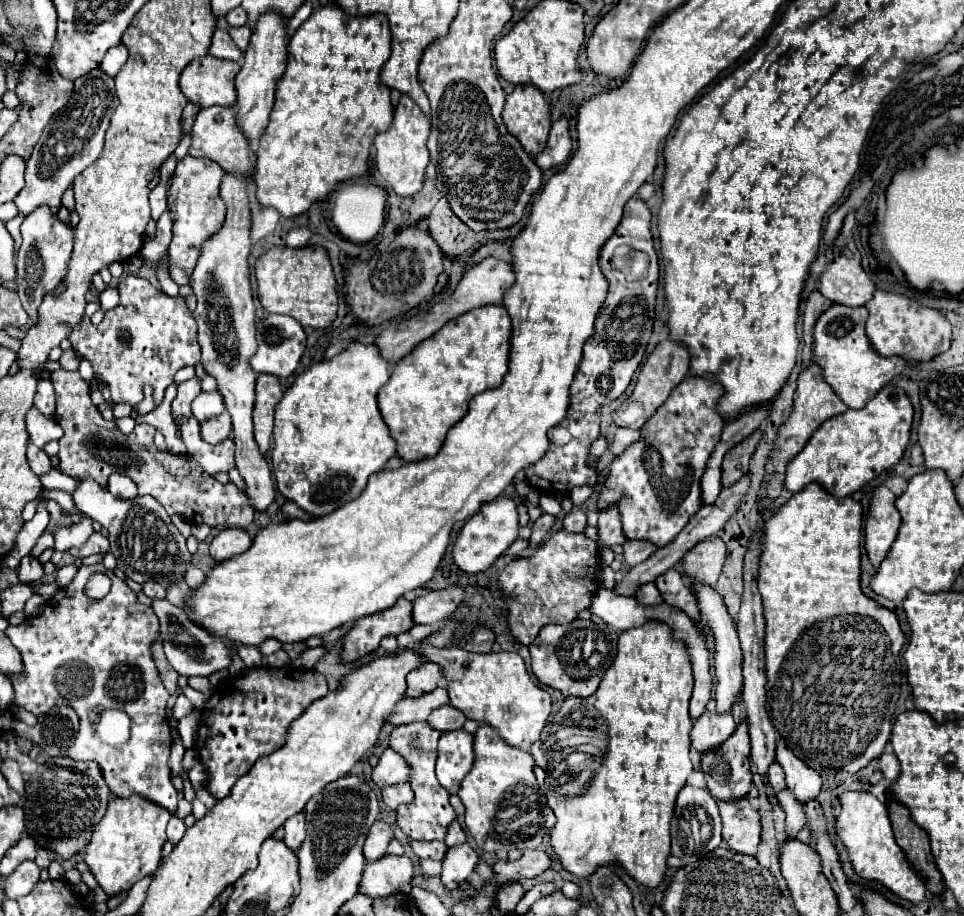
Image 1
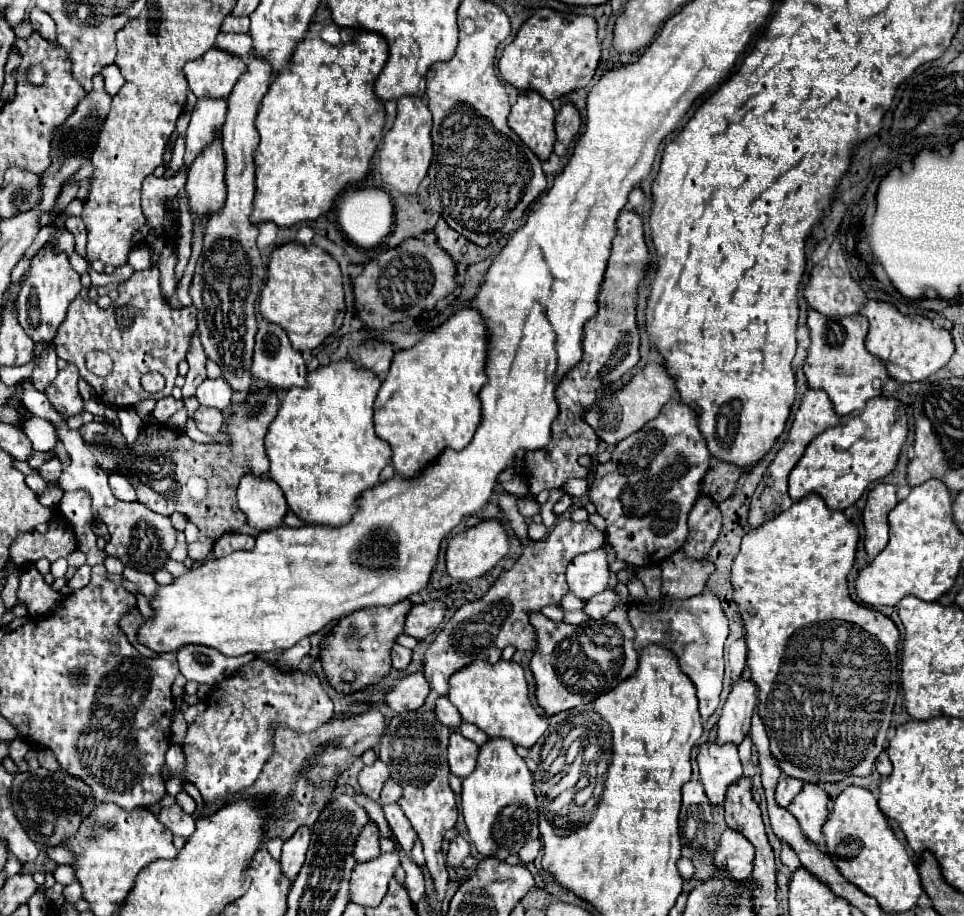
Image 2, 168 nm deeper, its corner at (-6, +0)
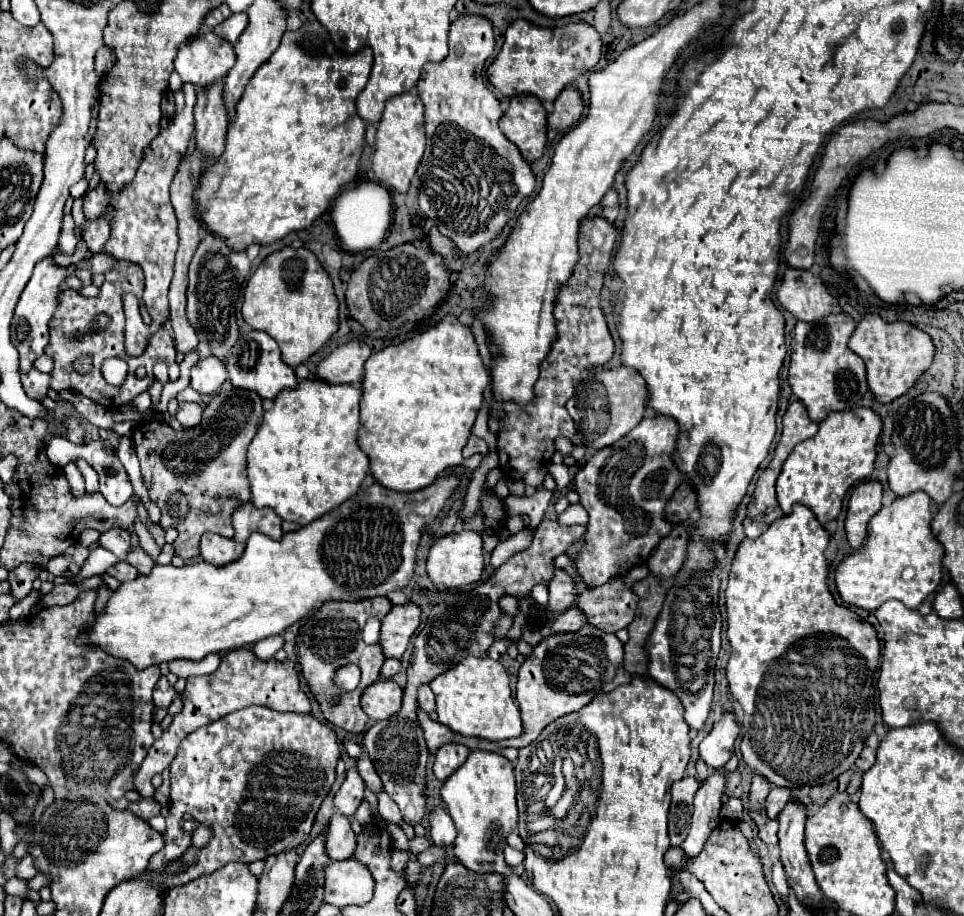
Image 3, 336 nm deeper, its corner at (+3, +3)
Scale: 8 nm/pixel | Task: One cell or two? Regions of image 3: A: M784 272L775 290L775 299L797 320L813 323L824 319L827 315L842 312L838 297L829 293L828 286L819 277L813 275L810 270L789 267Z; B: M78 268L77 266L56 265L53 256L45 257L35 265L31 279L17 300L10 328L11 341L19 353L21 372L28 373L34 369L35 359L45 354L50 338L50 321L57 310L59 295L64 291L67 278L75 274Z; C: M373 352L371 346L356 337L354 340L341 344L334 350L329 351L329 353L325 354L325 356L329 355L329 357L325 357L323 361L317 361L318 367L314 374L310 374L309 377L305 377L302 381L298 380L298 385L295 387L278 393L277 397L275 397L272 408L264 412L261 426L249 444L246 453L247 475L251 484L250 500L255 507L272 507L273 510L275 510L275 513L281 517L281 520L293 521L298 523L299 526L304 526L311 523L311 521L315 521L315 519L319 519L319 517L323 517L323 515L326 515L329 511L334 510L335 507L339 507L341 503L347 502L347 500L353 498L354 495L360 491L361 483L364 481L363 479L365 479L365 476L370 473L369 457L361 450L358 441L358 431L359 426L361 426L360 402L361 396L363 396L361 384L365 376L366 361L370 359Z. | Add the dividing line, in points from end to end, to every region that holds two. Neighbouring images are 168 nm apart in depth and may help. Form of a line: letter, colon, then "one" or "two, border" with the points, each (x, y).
A: one
B: one
C: two, border (315, 373), (329, 382), (347, 382), (360, 385)

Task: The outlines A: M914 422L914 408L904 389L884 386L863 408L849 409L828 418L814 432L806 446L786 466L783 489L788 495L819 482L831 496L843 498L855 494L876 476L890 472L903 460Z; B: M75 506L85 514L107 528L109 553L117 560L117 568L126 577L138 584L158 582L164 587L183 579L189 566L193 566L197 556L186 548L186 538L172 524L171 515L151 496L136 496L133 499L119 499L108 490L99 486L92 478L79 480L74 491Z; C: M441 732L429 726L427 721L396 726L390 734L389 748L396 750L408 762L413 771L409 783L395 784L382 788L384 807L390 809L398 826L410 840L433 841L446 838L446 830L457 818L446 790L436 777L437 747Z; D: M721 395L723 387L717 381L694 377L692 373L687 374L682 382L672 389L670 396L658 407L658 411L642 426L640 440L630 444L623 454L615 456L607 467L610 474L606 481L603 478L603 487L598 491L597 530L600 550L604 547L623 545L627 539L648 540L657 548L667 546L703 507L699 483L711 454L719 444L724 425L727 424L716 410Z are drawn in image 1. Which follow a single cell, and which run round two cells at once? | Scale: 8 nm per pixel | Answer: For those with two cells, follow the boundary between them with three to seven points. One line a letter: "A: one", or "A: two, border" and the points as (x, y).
A: one
B: one
C: two, border (410, 783), (414, 795), (412, 801), (402, 804), (393, 813)
D: two, border (598, 510), (614, 501), (618, 505), (622, 533), (626, 539)

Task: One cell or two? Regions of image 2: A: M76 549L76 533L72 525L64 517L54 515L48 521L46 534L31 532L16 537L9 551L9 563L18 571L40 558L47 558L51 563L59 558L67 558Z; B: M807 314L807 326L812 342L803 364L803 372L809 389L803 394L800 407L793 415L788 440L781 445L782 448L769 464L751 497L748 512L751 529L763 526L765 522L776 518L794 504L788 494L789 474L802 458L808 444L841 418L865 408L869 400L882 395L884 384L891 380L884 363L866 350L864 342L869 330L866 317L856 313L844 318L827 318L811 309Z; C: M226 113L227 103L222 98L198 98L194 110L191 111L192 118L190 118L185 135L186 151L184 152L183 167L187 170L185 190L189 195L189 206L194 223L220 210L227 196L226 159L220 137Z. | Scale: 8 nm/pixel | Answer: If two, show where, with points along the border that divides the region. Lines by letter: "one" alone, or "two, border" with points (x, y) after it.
A: one
B: two, border (809, 389), (821, 389), (827, 395), (832, 410), (841, 417)
C: two, border (219, 136), (194, 158), (188, 171)

